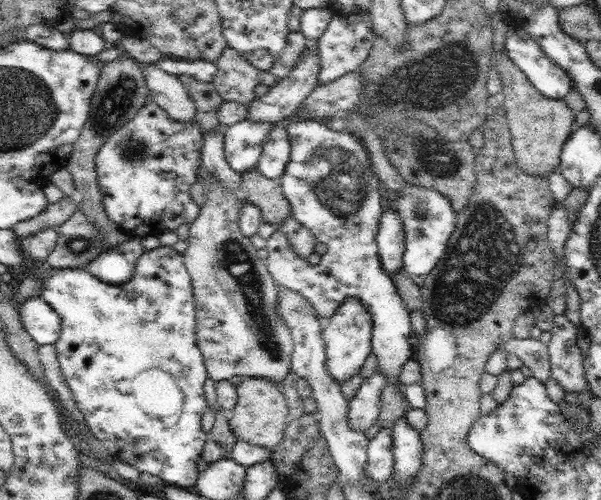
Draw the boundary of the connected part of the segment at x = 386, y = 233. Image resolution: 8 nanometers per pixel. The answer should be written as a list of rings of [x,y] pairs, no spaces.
[[[389,208],[382,213],[375,239],[384,271],[390,276],[403,269],[405,252],[404,224],[396,209]]]

